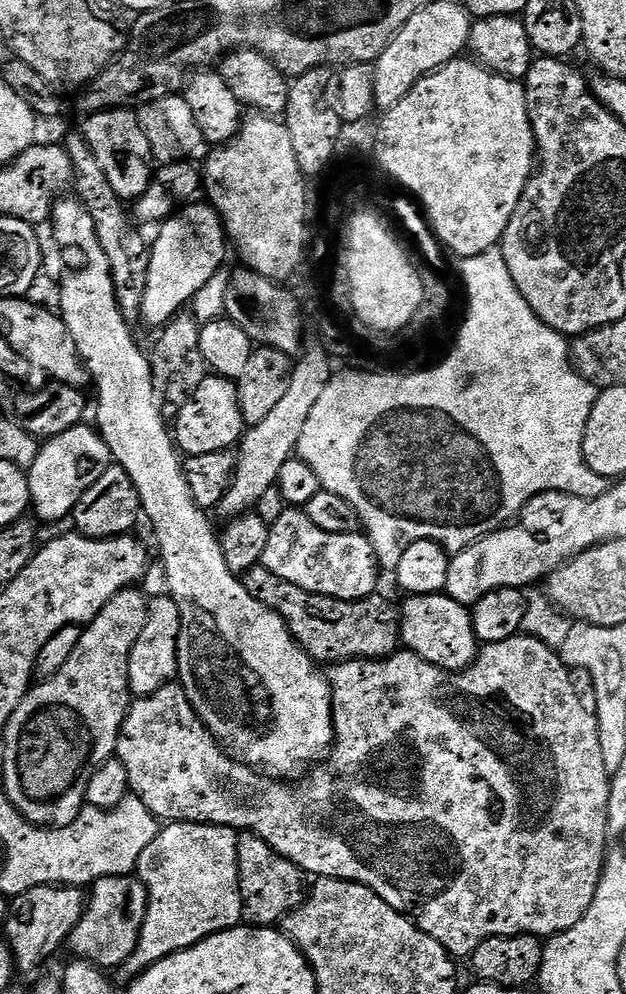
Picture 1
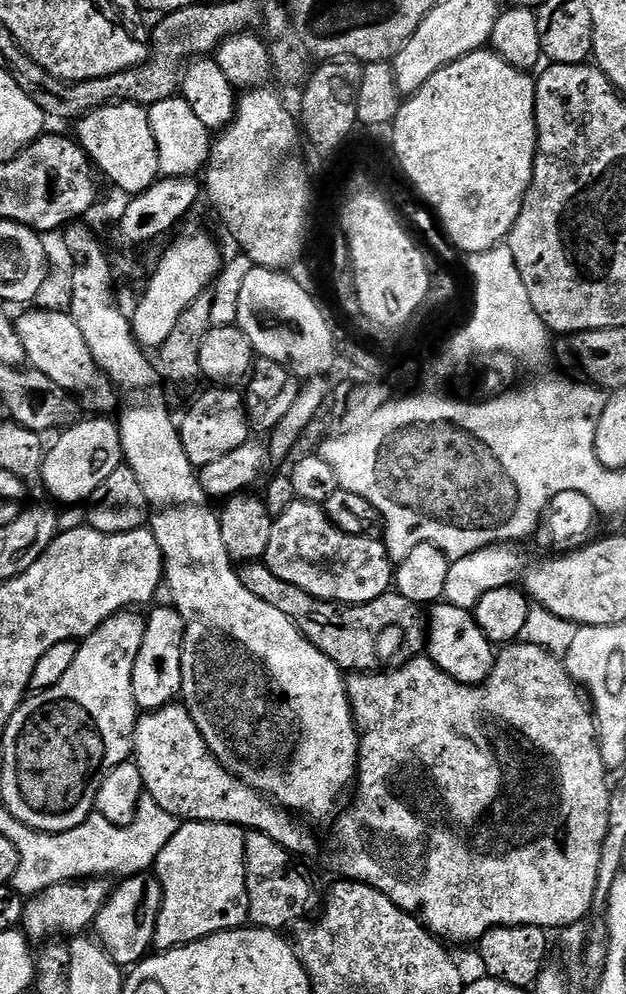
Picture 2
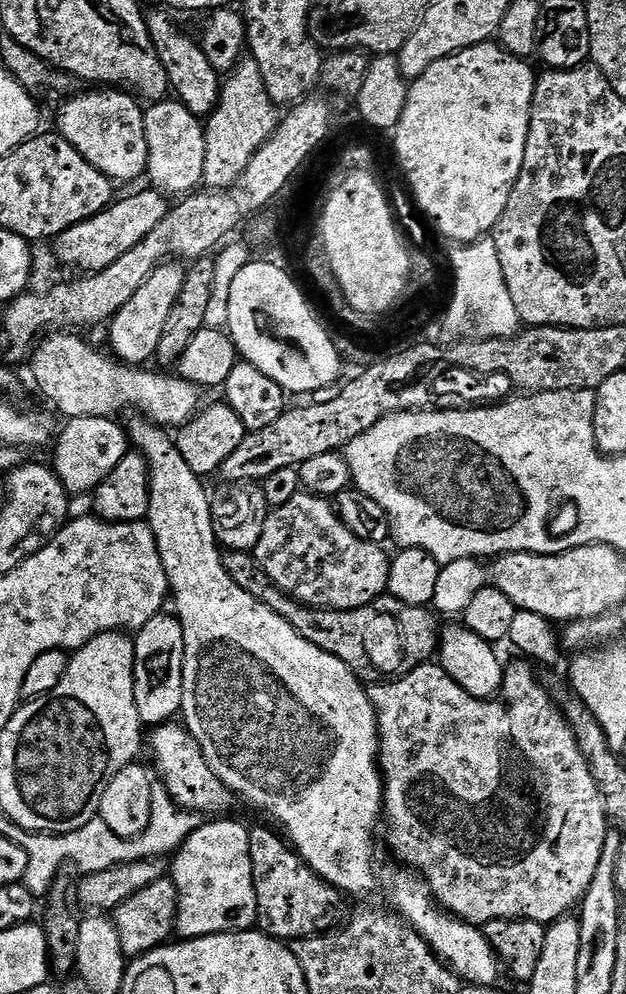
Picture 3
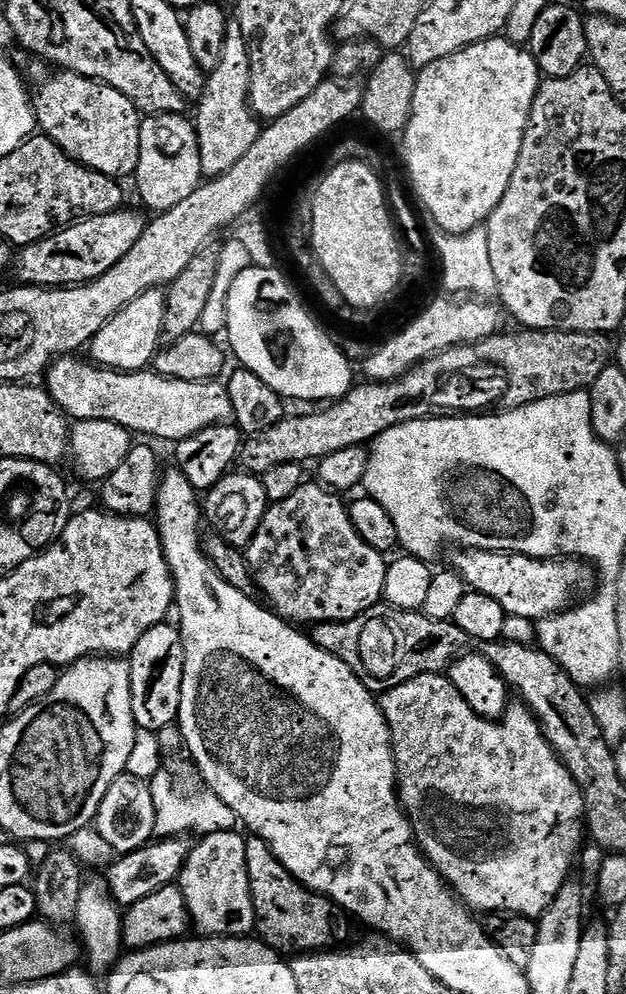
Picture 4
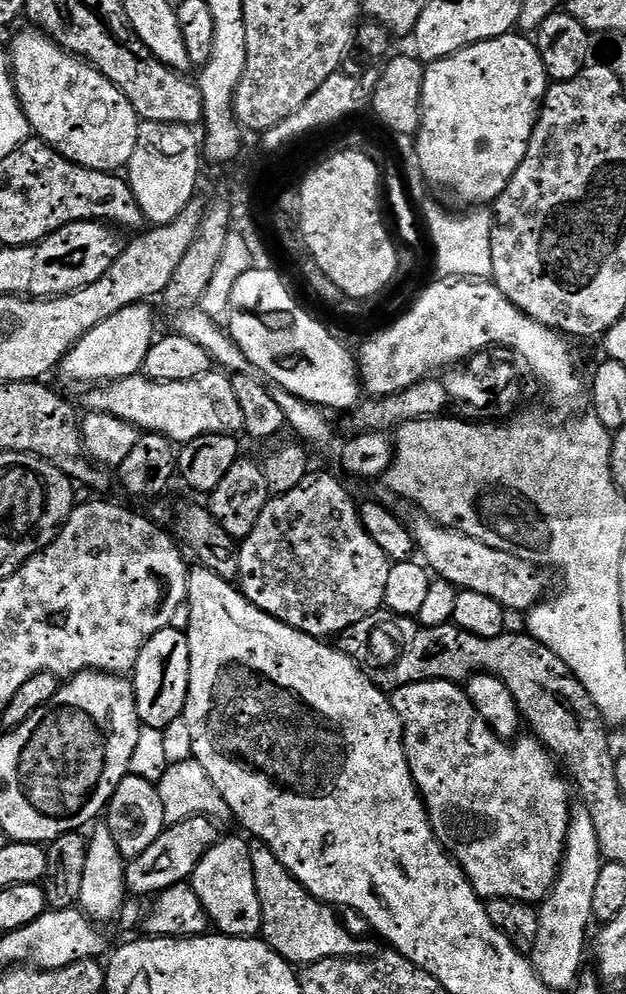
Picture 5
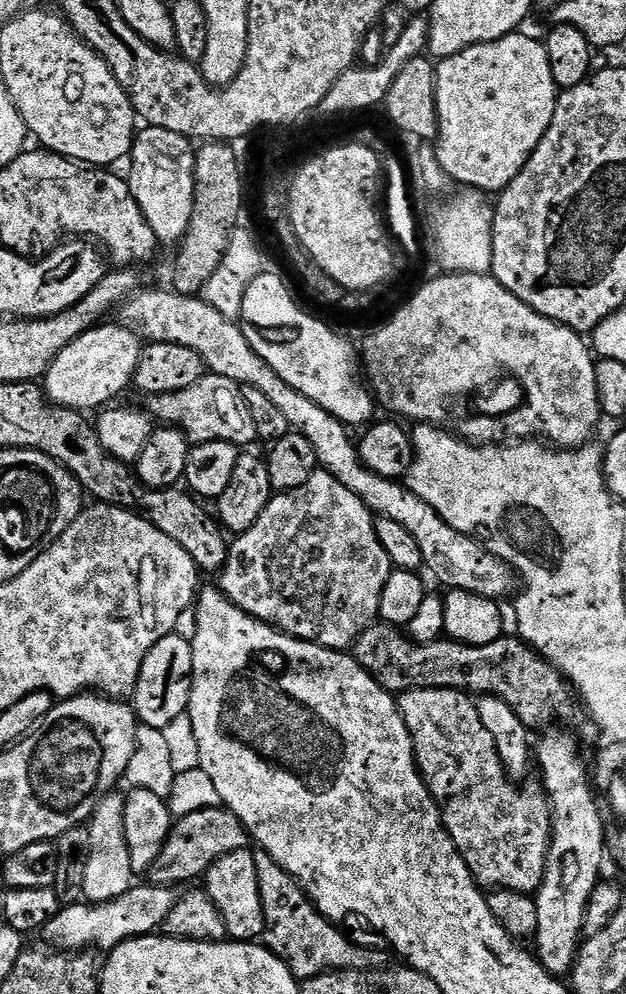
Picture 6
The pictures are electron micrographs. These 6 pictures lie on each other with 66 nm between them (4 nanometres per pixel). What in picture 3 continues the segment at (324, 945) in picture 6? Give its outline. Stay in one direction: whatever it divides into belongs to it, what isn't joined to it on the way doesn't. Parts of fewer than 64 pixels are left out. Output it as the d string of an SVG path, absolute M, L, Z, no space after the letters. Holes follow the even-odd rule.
M253 827L249 834L249 842L254 894L257 895L256 923L259 931L263 932L265 936L273 936L275 940L281 942L303 942L310 936L331 932L341 923L340 899L342 899L342 893L340 889L332 884L327 884L309 864L305 864L304 859L289 847L283 835L275 836L268 828Z

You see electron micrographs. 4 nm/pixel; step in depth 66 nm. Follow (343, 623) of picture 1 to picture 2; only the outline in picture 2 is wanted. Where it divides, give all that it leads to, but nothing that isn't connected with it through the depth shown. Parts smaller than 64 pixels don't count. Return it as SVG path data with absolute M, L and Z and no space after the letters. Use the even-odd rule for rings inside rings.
M263 559L241 563L238 571L242 586L246 586L246 590L250 590L250 594L254 594L254 598L262 598L262 602L274 606L274 610L286 614L286 618L290 618L294 627L319 652L326 654L326 658L333 660L345 673L379 673L381 670L400 668L425 651L425 617L414 601L408 601L395 590L390 590L385 596L374 598L374 602L335 604L329 600L314 598L310 594L306 594L306 590L298 590L298 586L294 586L290 582L282 582L282 578L278 578L278 574L274 574L274 570L270 570L270 566L266 566Z

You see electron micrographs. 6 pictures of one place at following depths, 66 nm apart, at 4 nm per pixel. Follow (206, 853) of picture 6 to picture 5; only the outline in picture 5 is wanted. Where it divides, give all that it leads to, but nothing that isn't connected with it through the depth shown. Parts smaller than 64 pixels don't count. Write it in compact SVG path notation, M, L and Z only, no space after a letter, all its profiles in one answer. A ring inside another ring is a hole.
M195 815L193 818L165 828L150 848L125 865L129 893L133 897L148 896L147 898L152 898L172 885L189 881L203 856L219 841L220 833L216 827L218 826L213 819Z

